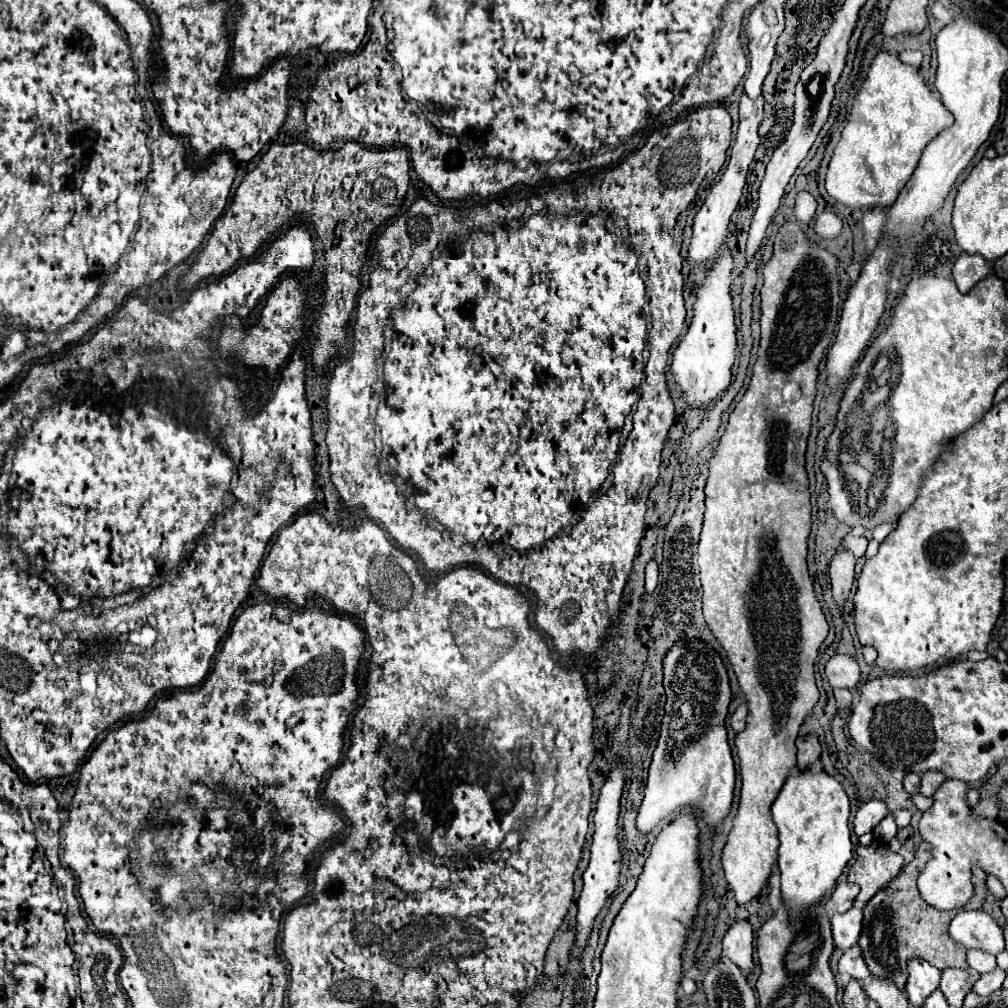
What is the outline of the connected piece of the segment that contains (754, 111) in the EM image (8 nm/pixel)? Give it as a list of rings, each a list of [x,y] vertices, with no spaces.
[[[746,96],[740,98],[740,126],[738,126],[738,132],[736,132],[736,144],[732,146],[732,152],[730,152],[730,162],[728,162],[728,168],[726,172],[720,176],[720,180],[712,186],[712,190],[708,192],[702,208],[696,212],[694,216],[694,232],[692,232],[692,240],[690,240],[690,246],[688,246],[688,256],[696,262],[696,264],[702,264],[702,266],[710,266],[712,260],[716,258],[720,246],[726,242],[726,236],[728,236],[728,222],[730,222],[730,216],[734,214],[736,210],[736,204],[740,200],[740,194],[742,194],[742,188],[746,184],[746,174],[748,174],[748,168],[754,160],[754,152],[760,144],[760,138],[758,138],[758,126],[762,122],[762,106],[764,106],[764,100],[762,96],[756,98],[756,100],[748,100]]]

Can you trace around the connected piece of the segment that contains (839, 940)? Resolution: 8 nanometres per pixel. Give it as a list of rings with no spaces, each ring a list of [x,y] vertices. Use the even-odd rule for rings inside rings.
[[[850,908],[844,914],[834,914],[832,916],[834,946],[840,948],[842,952],[854,946],[858,942],[860,928],[862,928],[862,910],[860,908]]]

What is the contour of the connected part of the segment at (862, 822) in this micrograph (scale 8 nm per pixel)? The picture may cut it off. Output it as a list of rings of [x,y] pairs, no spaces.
[[[868,800],[858,808],[858,814],[854,818],[854,832],[856,836],[862,836],[866,832],[872,832],[870,826],[876,826],[886,812],[886,804],[882,800]]]

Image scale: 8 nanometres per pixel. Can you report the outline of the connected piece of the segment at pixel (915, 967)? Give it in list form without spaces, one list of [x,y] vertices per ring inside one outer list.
[[[922,958],[908,960],[908,982],[904,986],[912,1006],[922,1006],[926,996],[938,988],[940,972]]]

